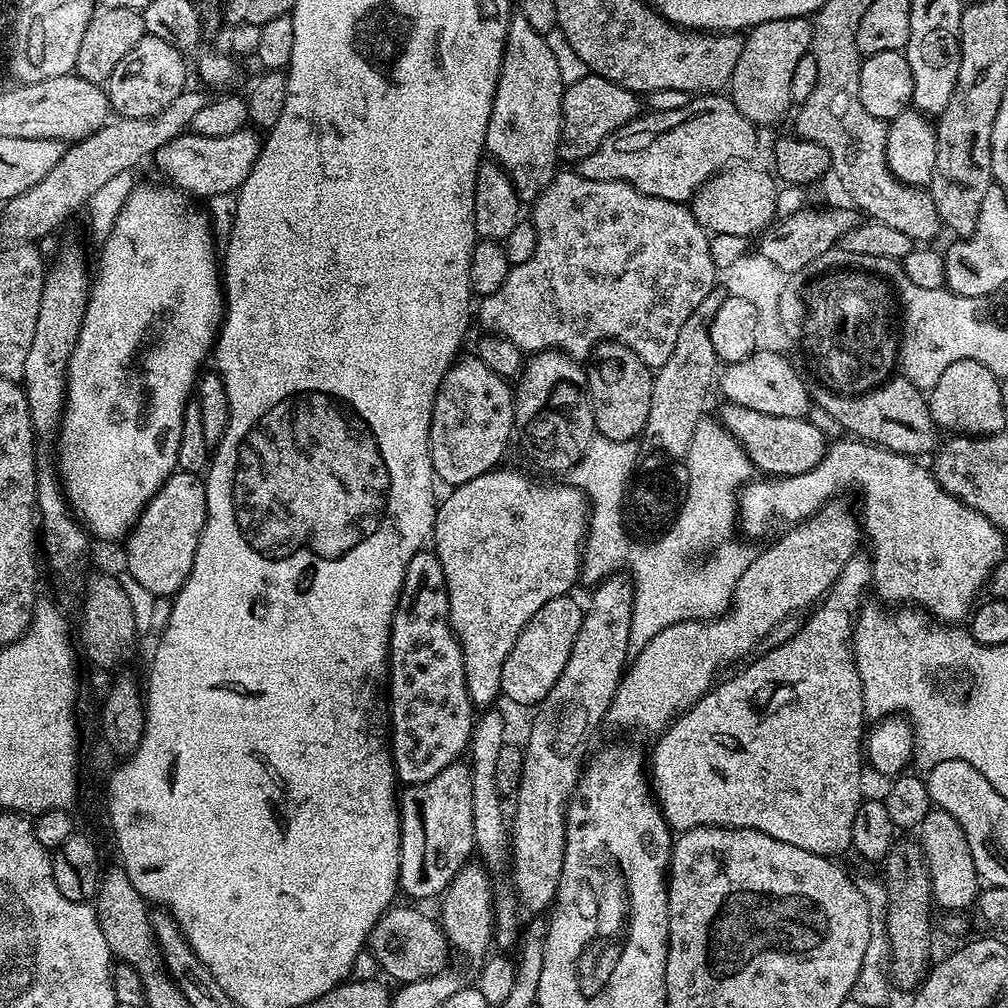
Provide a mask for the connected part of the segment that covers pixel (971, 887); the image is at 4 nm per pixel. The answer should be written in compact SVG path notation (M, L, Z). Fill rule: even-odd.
M933 807L932 812L930 814L926 814L926 818L922 821L920 824L920 827L918 829L918 843L921 848L924 850L924 859L928 861L928 873L930 874L930 878L932 879L932 898L933 901L938 905L941 904L941 909L949 910L949 909L961 909L961 910L968 910L977 903L978 900L978 893L981 891L982 888L982 881L980 878L980 875L976 872L976 867L974 866L974 858L970 854L970 846L966 842L966 834L962 832L962 826L958 824L955 818L953 818L950 813L943 812L938 807Z

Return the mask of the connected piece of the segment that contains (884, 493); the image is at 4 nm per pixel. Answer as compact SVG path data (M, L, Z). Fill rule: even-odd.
M840 438L835 442L829 443L826 454L822 458L822 462L818 462L818 466L814 466L814 470L806 470L802 474L794 474L793 476L781 476L779 478L759 478L753 479L751 482L743 485L738 493L738 528L742 533L748 536L764 536L768 532L768 512L772 516L777 516L780 520L785 520L785 525L793 526L802 520L807 520L809 516L813 516L825 504L835 501L843 494L847 488L857 488L860 491L860 500L864 503L864 516L862 512L862 532L866 537L866 544L872 547L870 551L870 559L872 562L872 583L871 587L876 588L876 592L881 596L881 601L887 602L892 606L915 606L928 613L929 616L940 622L964 622L969 619L970 613L973 611L974 605L977 603L976 595L980 592L980 587L987 585L992 578L992 572L1005 559L1004 552L1005 533L996 528L994 522L984 517L978 510L963 504L958 497L951 496L936 480L936 477L926 467L920 465L919 459L911 456L903 456L897 452L892 452L888 448L877 448L874 444L869 444L866 440L857 440L855 438Z

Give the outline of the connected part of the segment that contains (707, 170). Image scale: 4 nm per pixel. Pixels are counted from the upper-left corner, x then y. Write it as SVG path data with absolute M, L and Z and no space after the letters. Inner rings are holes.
M700 94L678 110L649 111L614 130L614 134L607 136L590 158L580 160L578 171L588 180L621 180L647 196L688 202L717 172L725 171L733 162L747 161L744 159L756 148L756 132L757 125L750 123L727 95Z

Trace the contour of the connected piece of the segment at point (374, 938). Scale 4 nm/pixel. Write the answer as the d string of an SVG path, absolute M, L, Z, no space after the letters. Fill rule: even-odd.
M393 906L374 926L370 937L370 952L380 963L380 968L389 976L389 981L409 984L430 978L449 967L450 945L444 930L435 919L423 916L416 908Z

